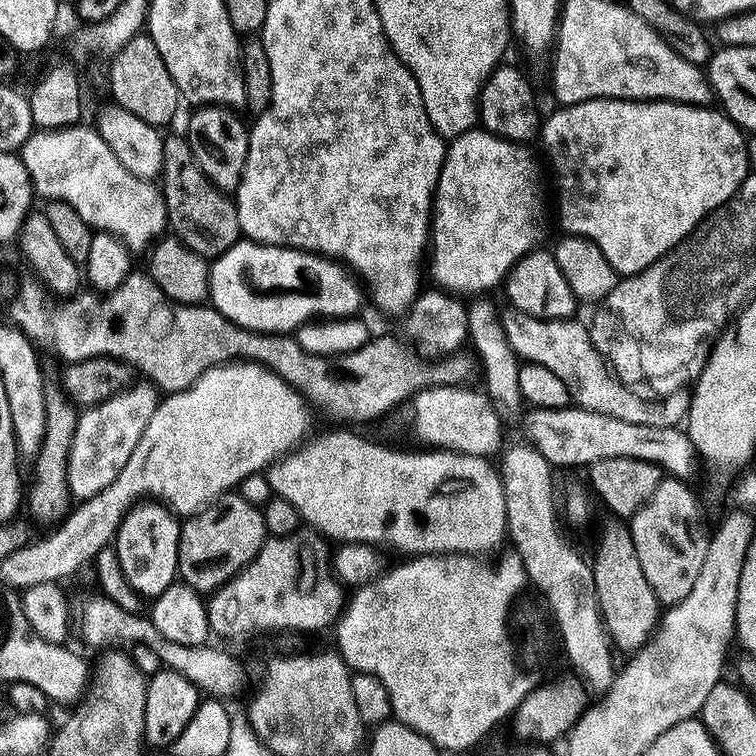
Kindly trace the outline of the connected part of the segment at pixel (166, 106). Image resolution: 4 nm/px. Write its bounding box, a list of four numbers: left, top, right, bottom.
[108,34,182,130]

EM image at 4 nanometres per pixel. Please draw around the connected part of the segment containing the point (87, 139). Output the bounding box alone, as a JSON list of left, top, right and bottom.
[22,127,169,254]

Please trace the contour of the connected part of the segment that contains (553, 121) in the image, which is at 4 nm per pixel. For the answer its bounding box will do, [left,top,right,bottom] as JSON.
[542,100,750,278]

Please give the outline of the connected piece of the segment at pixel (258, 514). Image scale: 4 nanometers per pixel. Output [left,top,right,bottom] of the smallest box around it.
[180,494,270,594]

